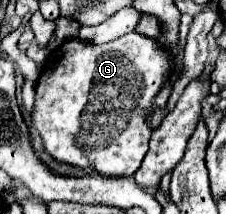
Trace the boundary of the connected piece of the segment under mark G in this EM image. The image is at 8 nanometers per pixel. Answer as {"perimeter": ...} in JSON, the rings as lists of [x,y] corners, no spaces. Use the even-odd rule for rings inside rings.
{"perimeter":[[[129,32],[107,44],[89,44],[79,38],[65,40],[45,60],[35,88],[33,124],[43,138],[43,146],[53,158],[73,166],[93,168],[103,176],[135,174],[147,154],[147,142],[153,132],[145,120],[145,108],[159,94],[159,86],[167,82],[171,66],[175,66],[175,58],[159,42],[137,32]]]}

